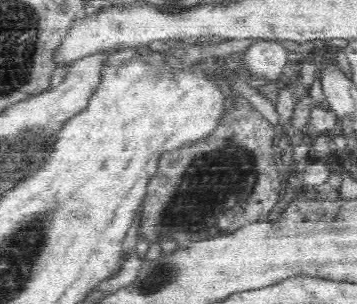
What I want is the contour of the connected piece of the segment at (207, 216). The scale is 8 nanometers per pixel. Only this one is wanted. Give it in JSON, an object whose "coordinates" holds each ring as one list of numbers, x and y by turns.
{"coordinates":[[240,94,232,102,232,110,221,113,216,128,208,136,184,148,160,153,158,172,150,180,142,201,138,238,148,241,148,244,160,245,162,239,168,238,175,240,178,246,189,245,192,241,234,232,241,225,268,220,283,192,283,182,274,162,277,151,273,142,275,126,254,110,248,100,240,98]]}

